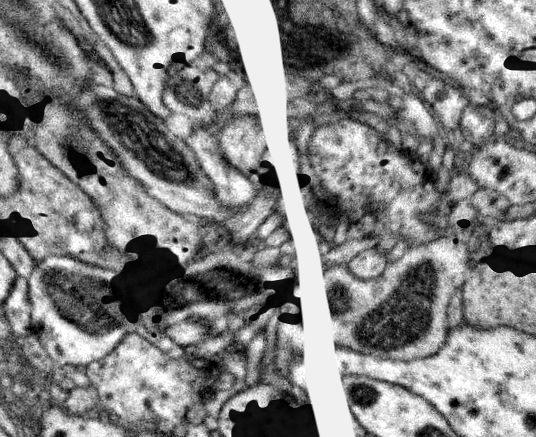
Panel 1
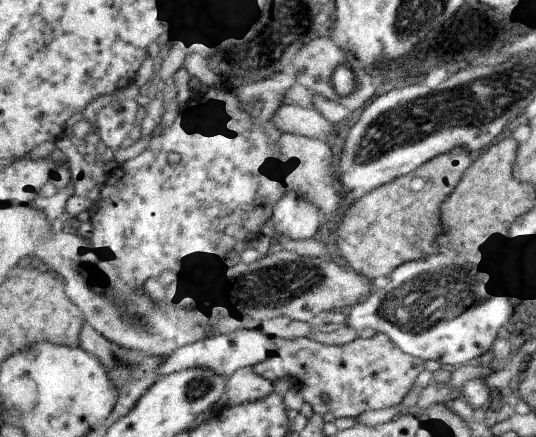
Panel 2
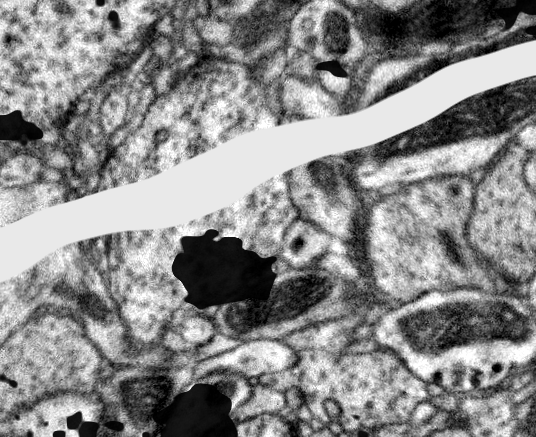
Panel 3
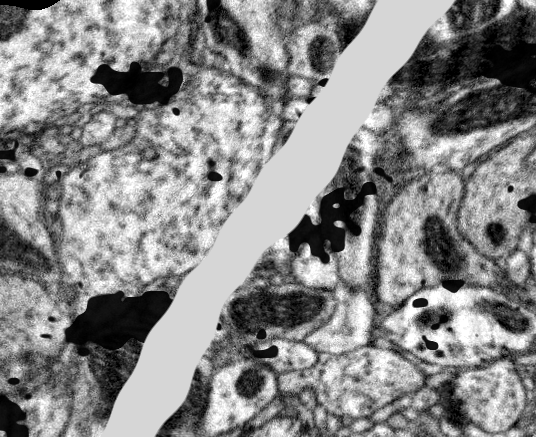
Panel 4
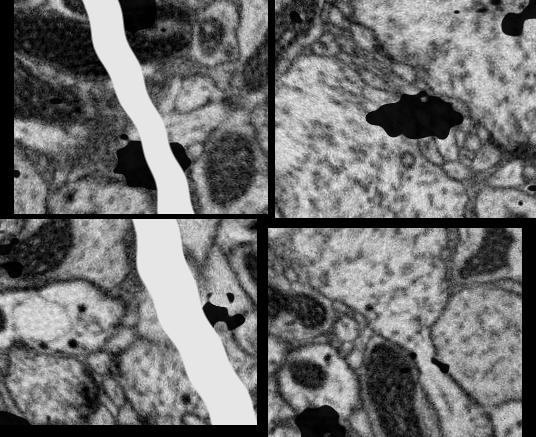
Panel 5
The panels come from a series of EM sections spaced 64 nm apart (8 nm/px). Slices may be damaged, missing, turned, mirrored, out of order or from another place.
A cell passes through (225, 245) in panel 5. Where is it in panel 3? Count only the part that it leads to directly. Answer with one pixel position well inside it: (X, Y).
(307, 245)

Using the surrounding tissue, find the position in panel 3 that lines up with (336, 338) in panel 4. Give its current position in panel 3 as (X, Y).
(330, 334)

